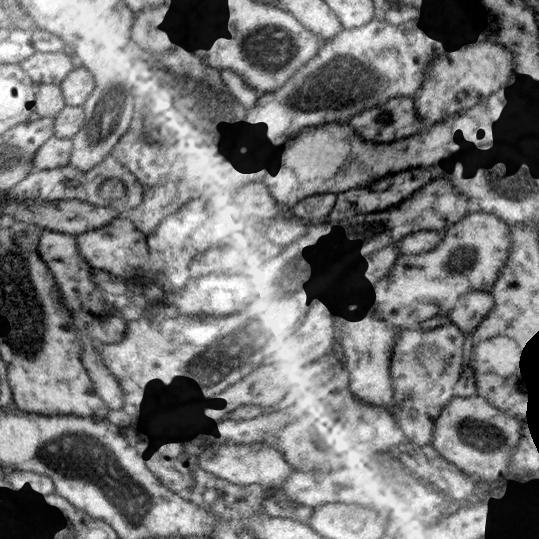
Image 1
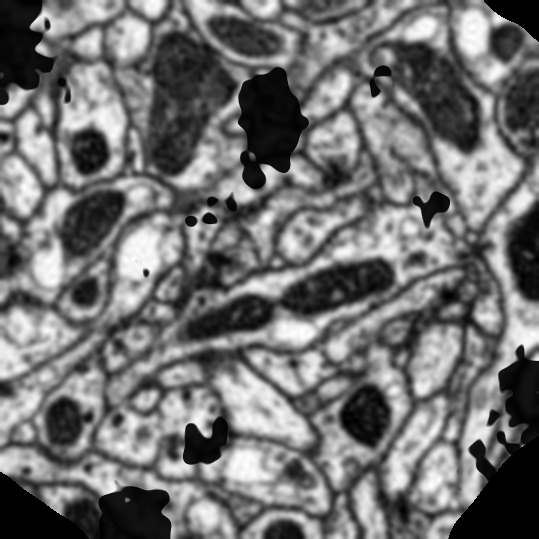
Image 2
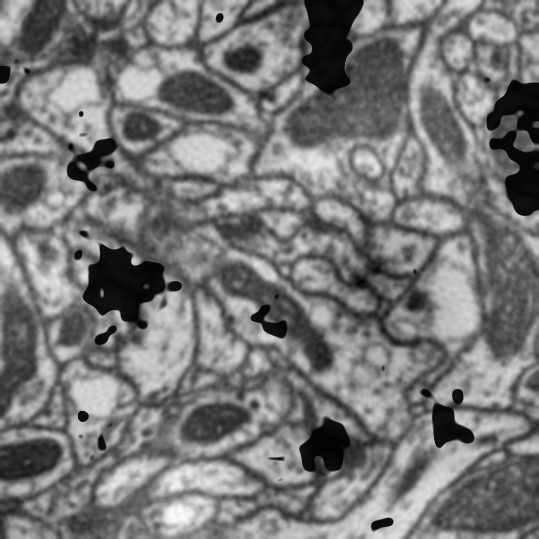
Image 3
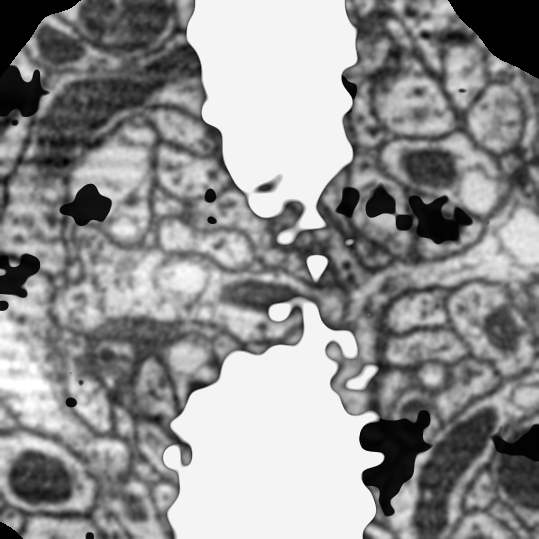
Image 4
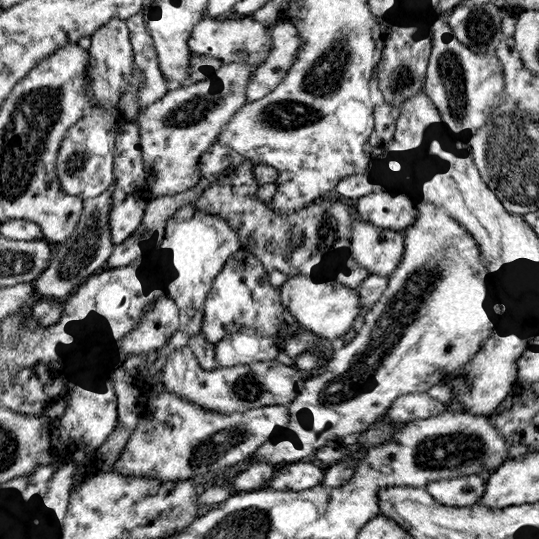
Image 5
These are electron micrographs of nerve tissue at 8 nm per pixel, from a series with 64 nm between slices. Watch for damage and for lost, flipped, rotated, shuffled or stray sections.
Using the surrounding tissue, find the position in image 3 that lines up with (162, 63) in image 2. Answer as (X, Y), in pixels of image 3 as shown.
(364, 59)

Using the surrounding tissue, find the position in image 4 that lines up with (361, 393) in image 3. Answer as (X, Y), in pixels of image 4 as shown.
(117, 299)

